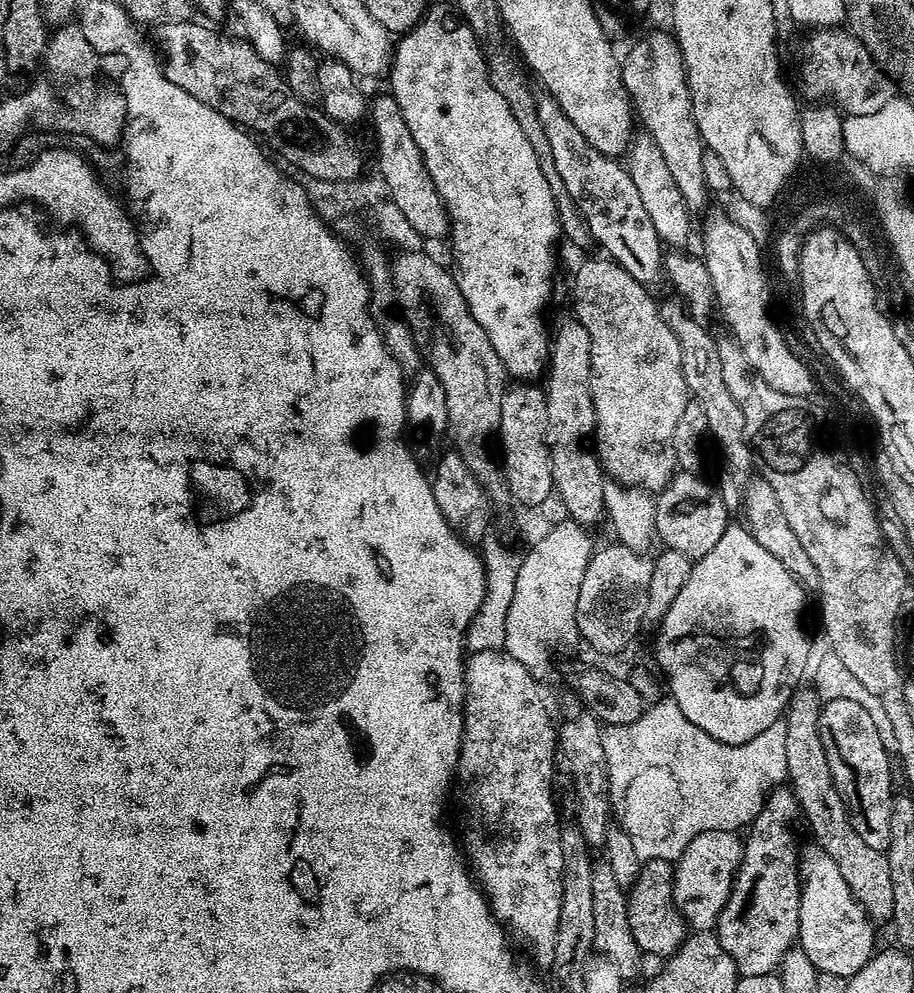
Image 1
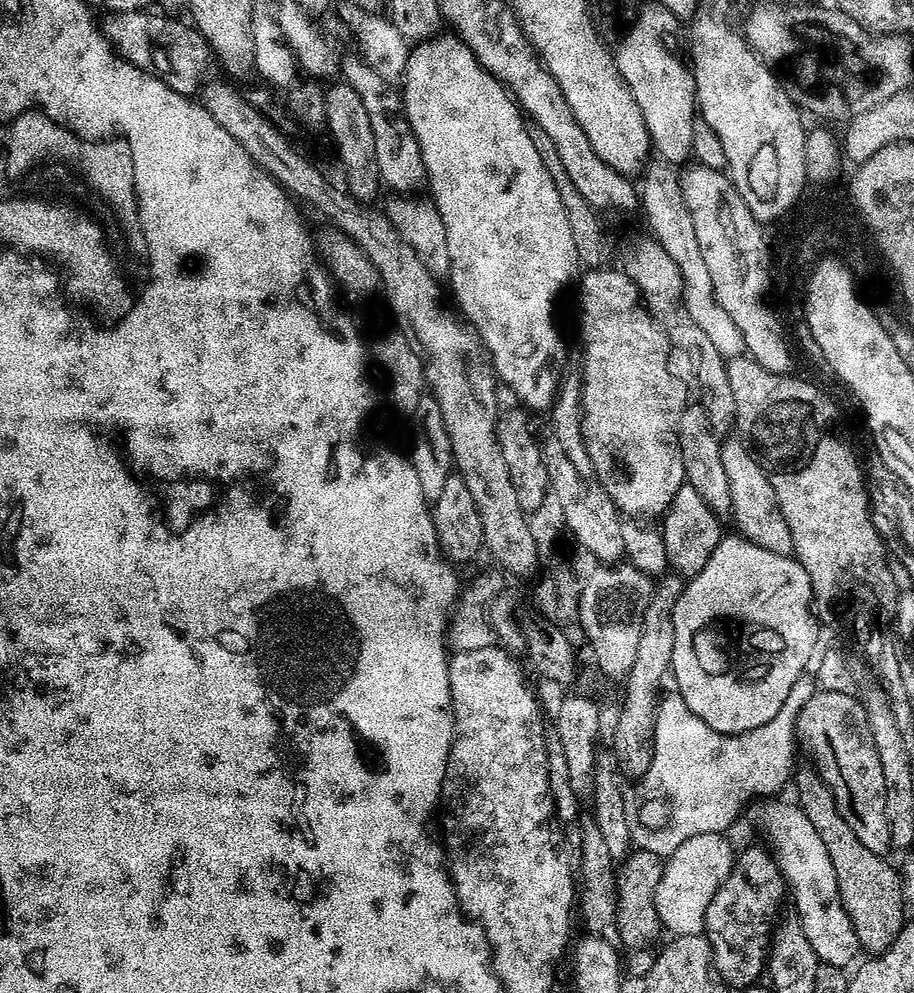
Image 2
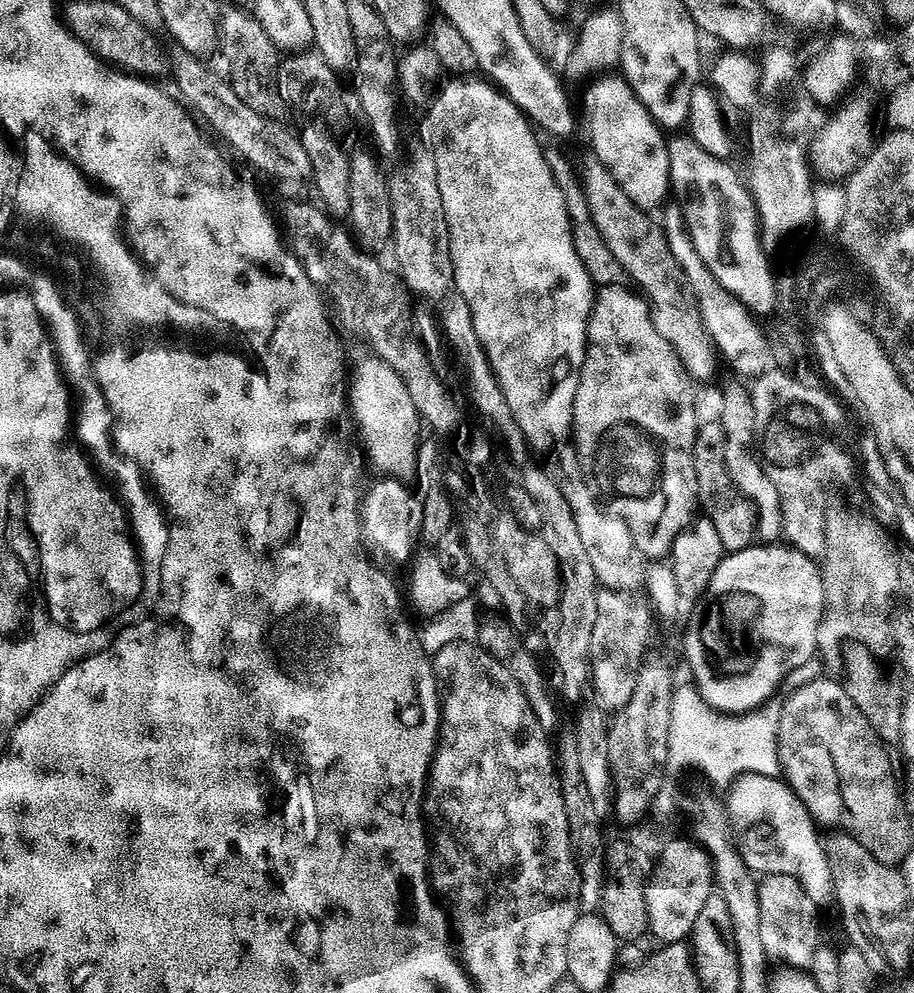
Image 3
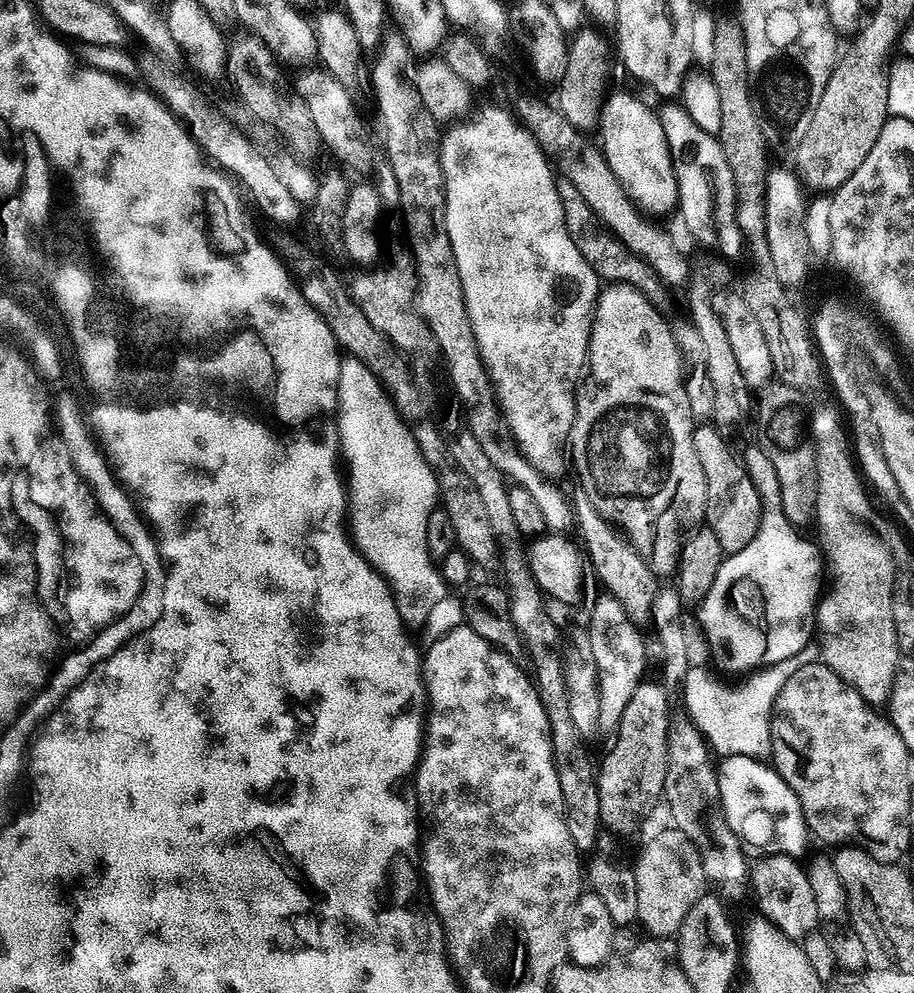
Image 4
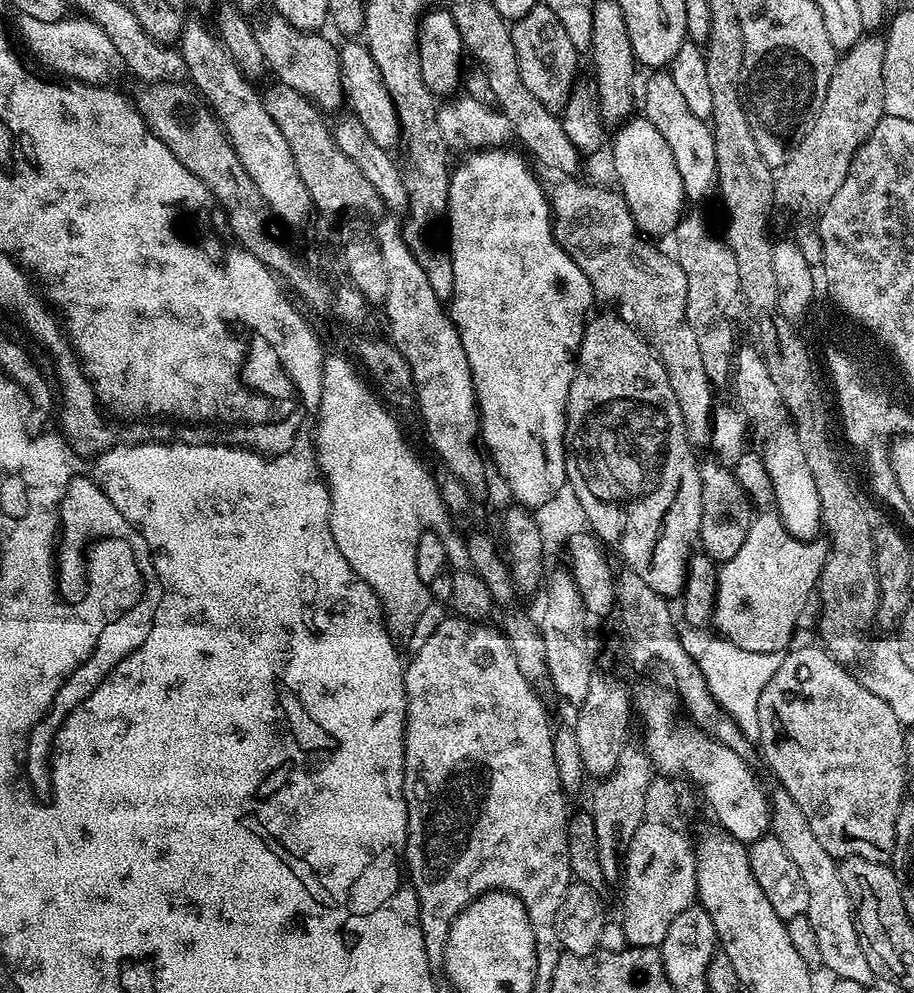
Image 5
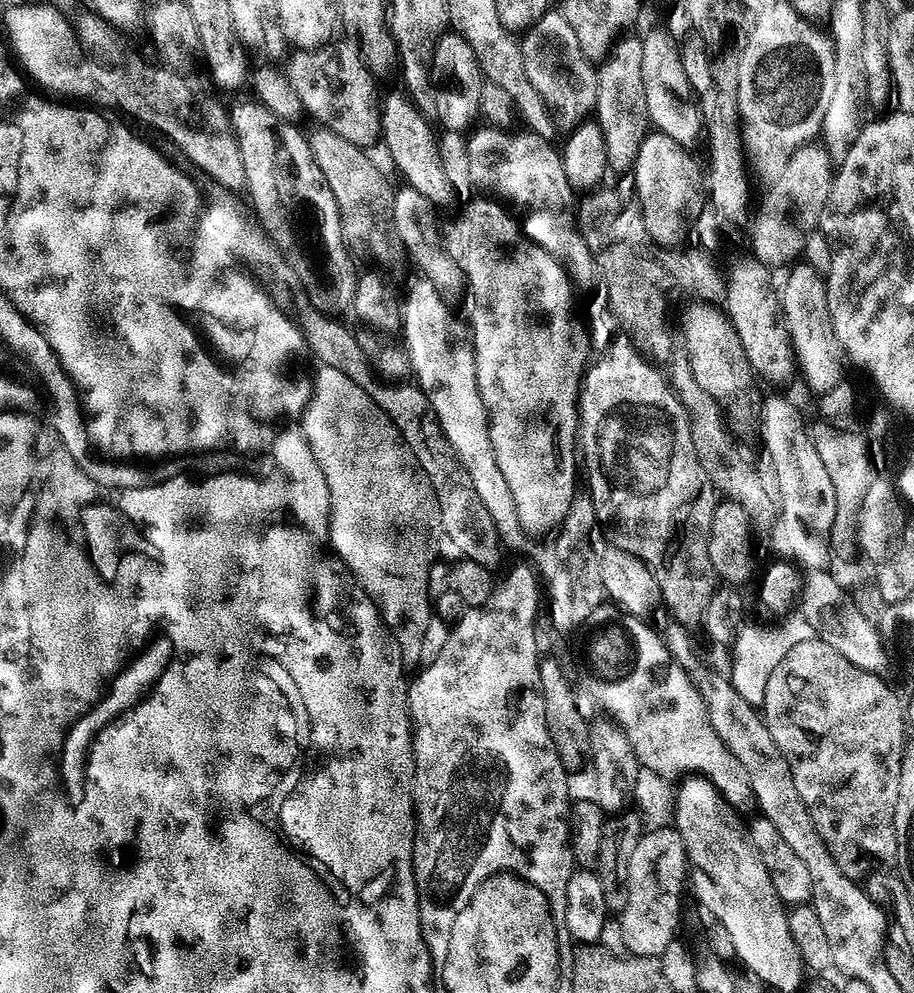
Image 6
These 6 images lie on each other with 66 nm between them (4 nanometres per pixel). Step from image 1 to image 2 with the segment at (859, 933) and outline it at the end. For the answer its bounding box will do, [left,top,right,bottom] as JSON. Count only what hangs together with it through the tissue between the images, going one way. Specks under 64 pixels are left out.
[755,798,861,969]

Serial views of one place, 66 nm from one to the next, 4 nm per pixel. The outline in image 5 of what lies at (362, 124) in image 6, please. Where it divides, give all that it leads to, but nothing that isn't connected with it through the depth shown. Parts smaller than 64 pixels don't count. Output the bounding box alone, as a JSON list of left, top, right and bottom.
[255,14,345,109]

